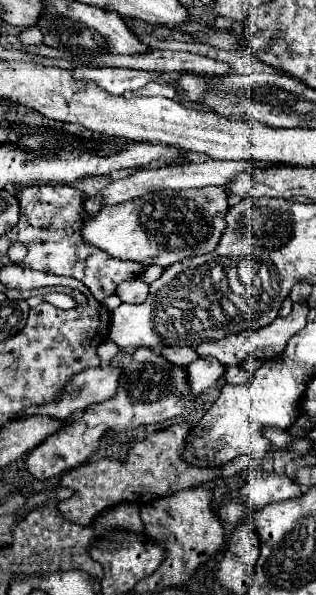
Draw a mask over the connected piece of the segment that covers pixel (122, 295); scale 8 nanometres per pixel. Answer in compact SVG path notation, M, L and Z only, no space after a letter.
M139 277L127 279L117 287L117 295L123 303L143 303L149 295L149 285L143 283Z

